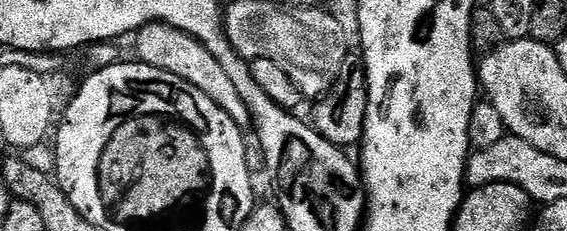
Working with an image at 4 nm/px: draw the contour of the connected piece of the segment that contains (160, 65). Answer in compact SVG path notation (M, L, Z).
M154 23L145 25L137 30L135 34L137 40L136 60L142 65L150 65L156 69L167 71L179 79L183 79L194 89L203 91L203 95L210 97L224 113L231 115L233 121L238 122L241 116L246 116L247 110L243 99L239 99L239 91L235 83L231 83L231 75L223 71L219 59L207 51L205 45L201 45L193 37L187 36L183 31L179 31L170 25Z

